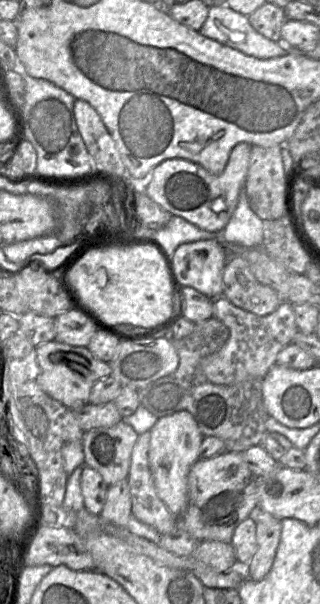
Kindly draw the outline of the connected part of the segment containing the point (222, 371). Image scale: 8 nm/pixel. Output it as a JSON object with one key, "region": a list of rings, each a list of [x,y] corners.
{"region":[[[224,296],[214,299],[214,317],[222,321],[230,331],[227,343],[217,352],[202,359],[202,370],[210,381],[233,385],[249,379],[263,379],[276,364],[278,353],[299,331],[296,325],[294,305],[288,301],[270,314],[259,316],[232,304]]]}

